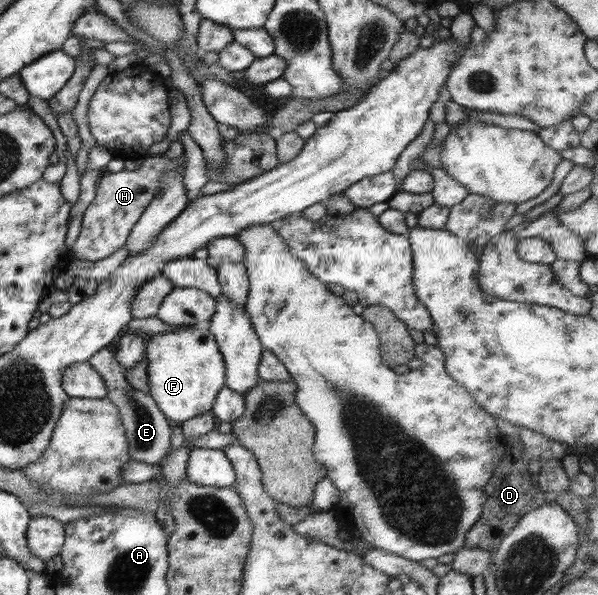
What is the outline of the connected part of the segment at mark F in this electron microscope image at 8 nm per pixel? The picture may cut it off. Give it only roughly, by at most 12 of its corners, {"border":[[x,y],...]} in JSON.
{"border":[[206,325],[144,344],[148,395],[169,420],[211,410],[225,365]]}

